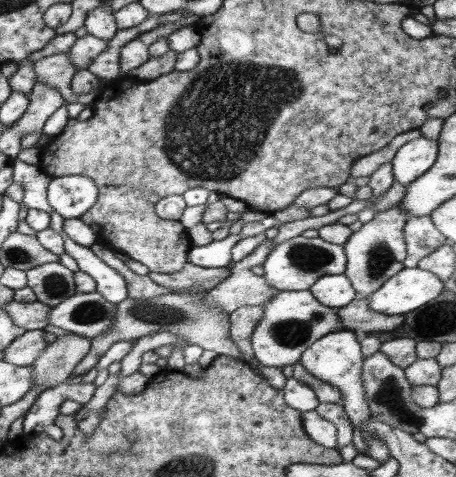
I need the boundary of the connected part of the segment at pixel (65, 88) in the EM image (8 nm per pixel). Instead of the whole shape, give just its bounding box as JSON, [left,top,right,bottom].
[33,53,98,105]

